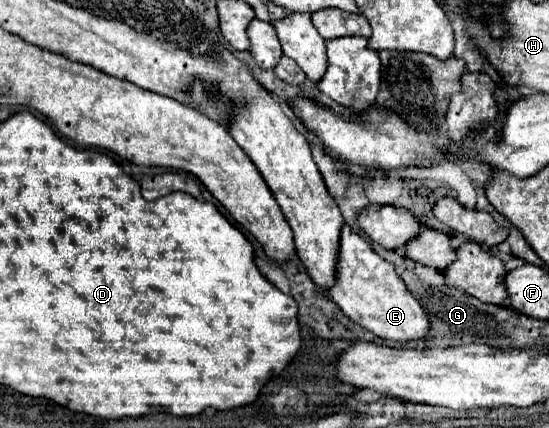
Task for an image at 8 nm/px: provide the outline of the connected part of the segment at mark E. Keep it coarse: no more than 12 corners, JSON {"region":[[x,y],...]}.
{"region":[[348,224],[330,298],[406,344],[430,320],[394,266]]}

